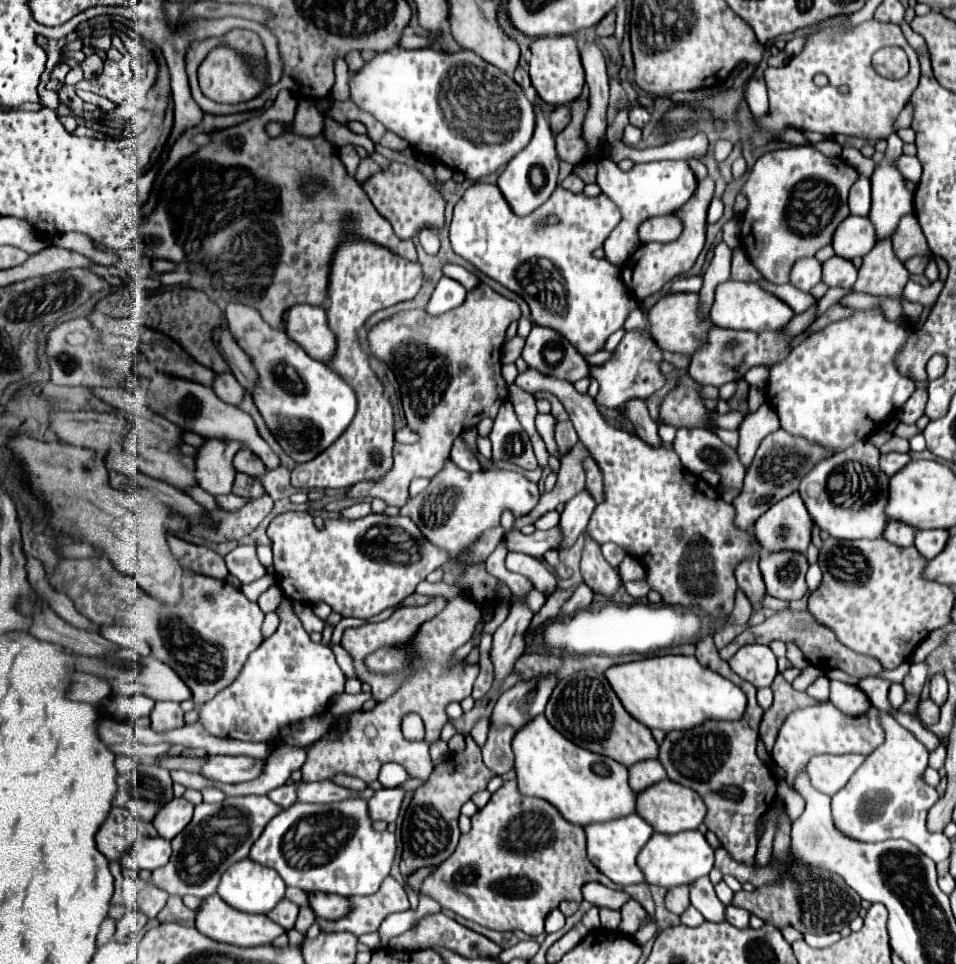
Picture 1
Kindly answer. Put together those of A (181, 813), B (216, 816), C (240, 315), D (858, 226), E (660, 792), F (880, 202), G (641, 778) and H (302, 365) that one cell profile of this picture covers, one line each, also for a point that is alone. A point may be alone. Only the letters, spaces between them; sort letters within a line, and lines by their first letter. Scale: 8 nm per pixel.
A
B
C H
D
E
F
G

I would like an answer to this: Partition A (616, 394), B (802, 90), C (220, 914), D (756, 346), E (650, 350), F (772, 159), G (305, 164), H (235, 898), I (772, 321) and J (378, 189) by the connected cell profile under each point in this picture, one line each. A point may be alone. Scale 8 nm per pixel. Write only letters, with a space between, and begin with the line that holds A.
A E
B
C
D
F
G
H
I
J

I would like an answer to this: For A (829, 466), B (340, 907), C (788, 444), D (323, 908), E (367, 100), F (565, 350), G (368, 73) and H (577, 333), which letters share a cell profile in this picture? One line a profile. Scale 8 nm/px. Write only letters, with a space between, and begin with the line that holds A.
A
B D
C
E G
F
H

